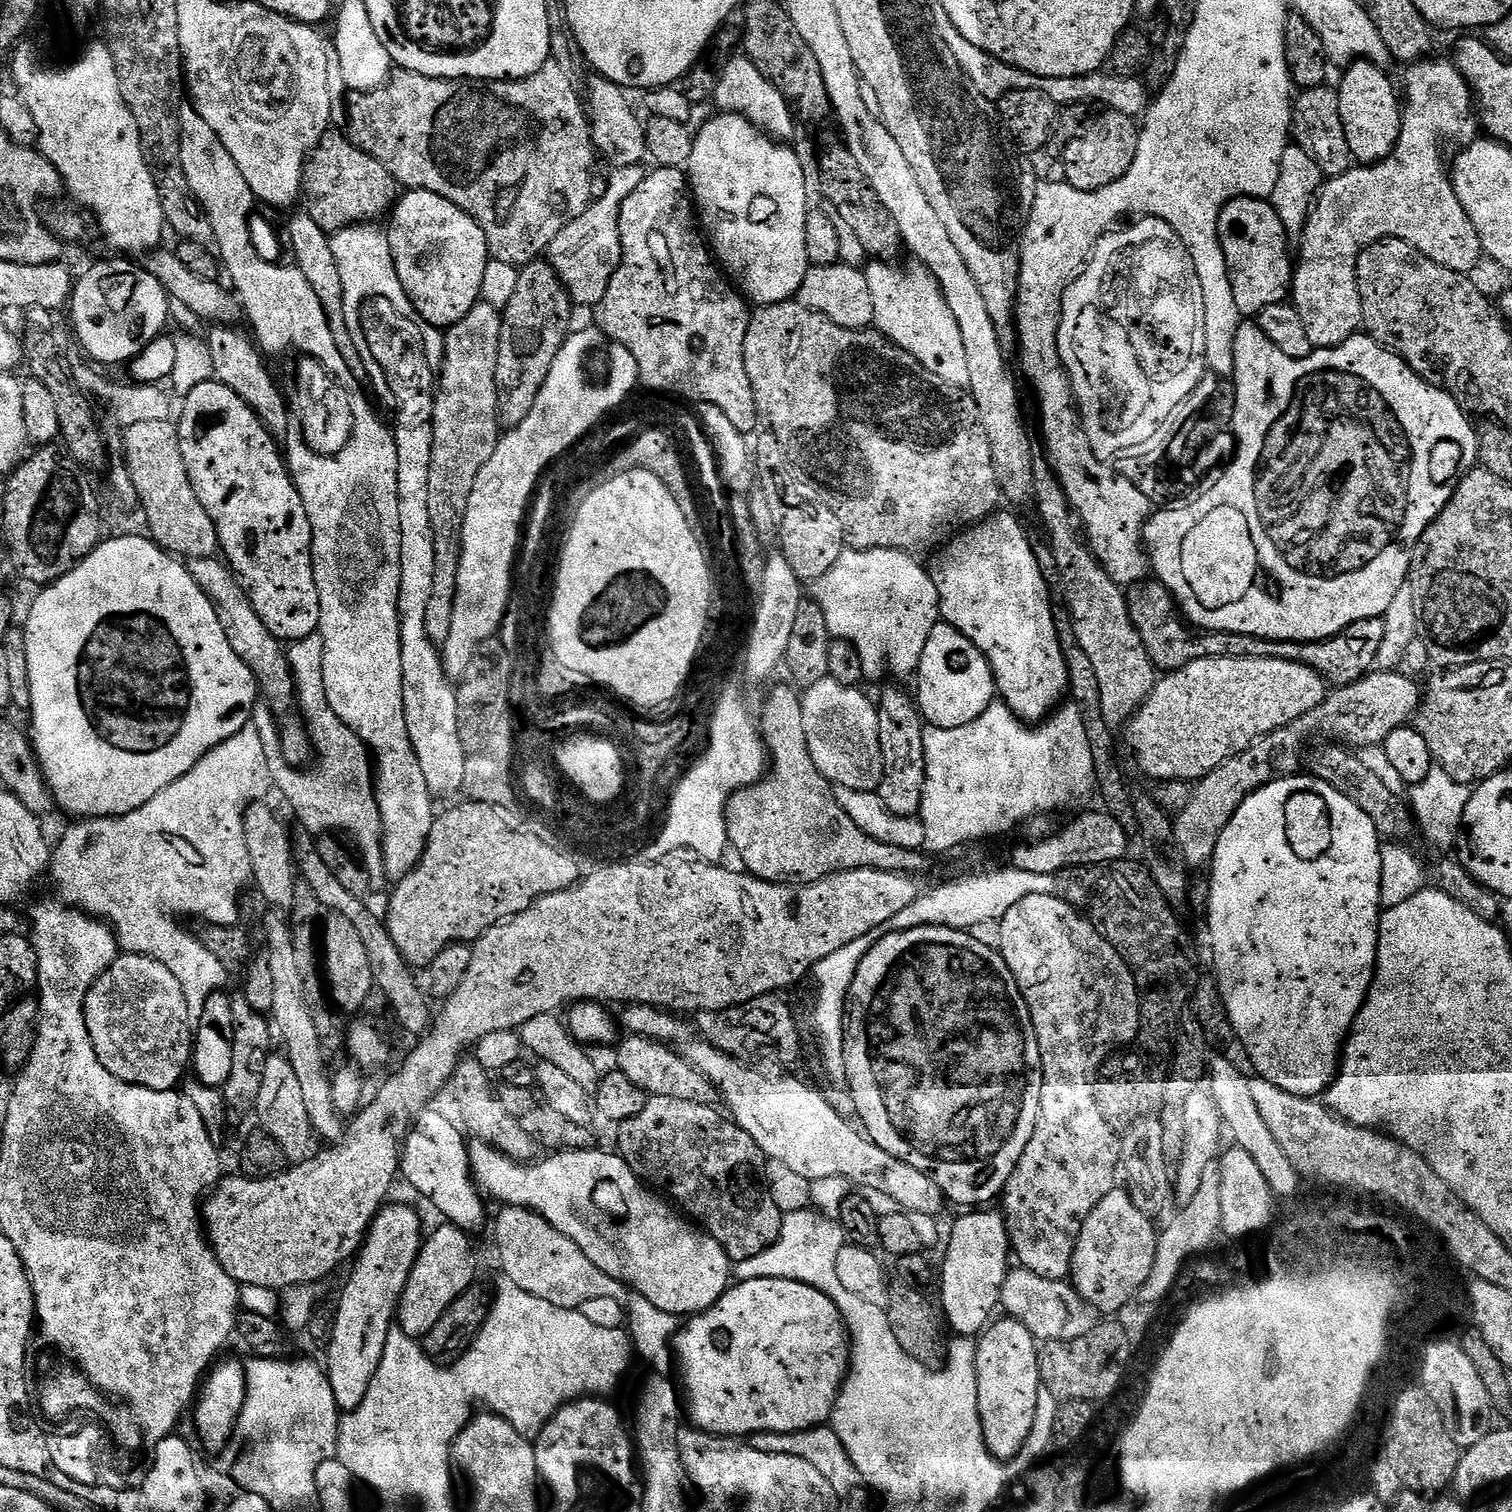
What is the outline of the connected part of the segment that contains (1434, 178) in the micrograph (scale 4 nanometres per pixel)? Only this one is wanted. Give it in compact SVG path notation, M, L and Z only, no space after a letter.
M1425 58L1407 65L1404 88L1408 91L1408 100L1406 96L1396 149L1378 164L1353 166L1341 176L1325 179L1312 205L1298 247L1298 259L1294 264L1290 303L1298 310L1306 326L1306 335L1310 337L1313 349L1337 348L1361 331L1364 307L1356 281L1356 263L1364 249L1374 242L1399 238L1407 244L1415 244L1418 251L1426 254L1426 258L1465 274L1475 273L1476 263L1482 260L1478 230L1474 230L1474 222L1470 222L1462 202L1458 202L1449 161L1444 161L1443 148L1447 140L1453 140L1456 146L1467 146L1477 139L1478 116L1474 111L1474 90L1466 78L1462 78L1451 59L1432 59Z

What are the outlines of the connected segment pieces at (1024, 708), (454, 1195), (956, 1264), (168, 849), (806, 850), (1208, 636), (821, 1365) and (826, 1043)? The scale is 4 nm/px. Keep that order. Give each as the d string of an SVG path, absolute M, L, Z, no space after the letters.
M997 510L993 512L991 516L981 520L979 524L973 524L972 527L967 529L963 534L953 536L951 540L947 541L947 543L939 549L938 555L940 555L940 557L937 558L936 564L929 563L927 570L932 576L934 590L938 590L941 621L950 626L954 626L963 636L970 638L970 642L974 642L974 646L978 646L980 652L984 653L989 666L992 668L992 677L996 679L996 690L999 699L1007 704L1010 711L1018 717L1019 720L1025 722L1040 722L1065 699L1066 693L1068 692L1066 662L1062 654L1062 646L1058 642L1058 630L1054 630L1052 599L1048 593L1046 578L1042 578L1042 570L1038 566L1038 558L1036 557L1036 549L1033 541L1028 541L1028 536L1024 533L1024 528L1020 525L1019 518L1011 516L1010 513L1004 511L1005 510Z
M425 1110L416 1117L411 1132L402 1141L400 1172L416 1192L421 1192L449 1224L475 1234L484 1224L484 1200L472 1179L472 1163L468 1157L469 1141L455 1123L451 1124L440 1112Z
M968 1210L960 1214L964 1216L957 1218L948 1236L944 1269L938 1272L943 1319L957 1331L957 1335L966 1338L979 1335L997 1315L1000 1291L1010 1270L1008 1227L999 1211L988 1211L992 1210Z
M317 634L293 640L287 654L296 683L298 712L315 756L316 769L313 772L303 772L306 771L303 767L288 764L280 745L277 717L273 716L271 708L260 706L253 711L251 722L246 727L208 751L182 778L154 794L146 806L138 806L138 810L125 816L77 819L61 834L50 856L50 877L56 883L56 892L60 895L57 897L67 905L107 922L125 953L149 956L162 962L162 966L178 978L178 986L182 986L182 994L186 994L186 1006L193 1022L202 1018L206 1002L225 987L223 984L230 980L230 974L222 962L206 950L199 935L192 933L191 936L172 916L197 916L204 924L229 926L239 921L236 919L240 916L240 895L252 879L244 811L249 805L268 798L272 780L277 790L288 799L293 814L300 819L297 820L299 827L313 834L335 832L351 836L359 846L370 874L372 892L378 894L386 885L382 814L376 801L370 753L362 738L358 738L358 734L354 734L354 730L350 730L350 726L330 710L330 702L326 702L326 686L322 682L322 638Z
M791 683L776 684L765 694L760 720L758 716L758 735L764 742L770 771L750 787L738 789L724 807L728 843L731 851L736 851L737 858L745 864L741 865L748 875L768 880L771 884L813 884L823 876L846 870L873 868L917 874L927 866L929 857L923 851L886 846L886 842L878 842L870 838L870 834L862 834L862 830L858 830L858 826L854 826L854 822L850 822L850 817L842 811L842 806L838 806L834 786L820 773L818 766L814 766L814 758L810 758L806 726L802 723L802 696Z
M1155 578L1127 585L1126 599L1130 622L1134 622L1142 638L1142 646L1146 646L1146 654L1150 654L1153 666L1164 674L1176 672L1202 658L1249 656L1305 664L1325 677L1329 685L1343 686L1358 682L1376 668L1378 650L1386 636L1384 621L1379 616L1354 622L1325 640L1263 640L1260 636L1243 636L1233 632L1203 632L1186 623L1172 591Z
M758 1276L744 1278L736 1283L729 1287L714 1307L707 1308L705 1312L691 1317L679 1329L674 1340L674 1352L678 1357L678 1370L680 1366L680 1372L684 1375L682 1392L686 1397L687 1415L688 1412L692 1415L691 1423L695 1427L701 1428L703 1432L713 1432L716 1436L733 1438L751 1438L757 1432L801 1432L807 1428L819 1428L827 1425L832 1419L832 1408L836 1405L840 1387L844 1385L844 1378L848 1374L850 1359L848 1330L844 1326L844 1319L838 1306L834 1306L834 1302L830 1302L830 1298L826 1298L826 1294L814 1290L814 1286L806 1286L797 1280L787 1280L777 1276Z
M879 931L866 934L862 938L854 938L850 946L842 946L842 950L834 950L830 958L822 958L814 969L816 976L816 1009L812 1012L812 1028L820 1039L820 1056L824 1059L824 1072L828 1080L836 1088L843 1089L846 1081L844 1078L844 1029L846 1027L846 1001L848 990L860 959L880 941Z

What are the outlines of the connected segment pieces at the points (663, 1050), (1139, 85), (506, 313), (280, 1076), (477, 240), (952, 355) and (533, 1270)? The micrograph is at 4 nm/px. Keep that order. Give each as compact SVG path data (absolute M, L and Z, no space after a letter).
M628 1034L625 1037L624 1041L623 1039L619 1041L621 1044L616 1052L615 1067L622 1074L626 1074L630 1082L642 1086L642 1090L649 1096L686 1098L686 1102L698 1102L699 1104L715 1105L717 1103L717 1088L690 1061L685 1060L679 1051L655 1040L648 1040L645 1036Z
M933 3L930 11L932 25L936 27L938 38L942 38L942 42L946 42L946 50L950 50L950 54L954 54L954 62L963 70L966 78L970 78L970 82L974 82L974 90L978 90L980 96L984 96L990 101L999 102L1007 92L1033 88L1049 96L1058 106L1064 106L1064 104L1104 104L1100 106L1133 118L1139 117L1150 103L1150 92L1145 81L1135 76L1115 74L1104 76L1103 71L1093 72L1090 76L1075 76L1074 78L1032 76L1026 70L1018 70L998 58L986 54L986 50L974 46L974 42L966 42L966 38L962 38L962 30L958 30L958 26L954 26L954 22L950 22L950 14L946 14L946 10L942 10L940 3Z
M537 258L523 265L517 274L517 285L510 302L502 310L502 334L498 342L498 418L501 429L517 428L530 414L530 406L538 398L558 350L569 335L568 323L574 305L564 284L556 276L547 259Z
M283 1054L269 1055L262 1070L262 1090L258 1090L258 1102L254 1116L260 1119L259 1127L282 1146L285 1161L299 1162L307 1160L313 1151L314 1133L310 1114L306 1114L306 1102L302 1099L302 1089L298 1077L294 1075L294 1066L290 1066L288 1057Z
M417 188L405 191L397 199L388 222L386 231L394 266L398 270L402 290L406 290L410 302L414 302L414 310L418 310L418 314L422 314L422 318L426 318L430 326L441 330L453 328L458 322L462 322L462 318L466 318L466 314L470 314L470 310L481 299L482 278L490 259L482 226L478 226L478 222L474 222L470 214L454 206L454 202L438 194L430 194L430 190Z
M872 262L863 269L866 282L870 282L870 298L874 298L874 324L882 335L906 350L930 374L938 374L942 382L950 382L961 390L967 389L968 377L964 375L962 332L954 314L946 306L946 298L938 282L919 262L908 269L891 268L888 262Z
M504 1206L499 1209L500 1217L496 1220L496 1248L500 1251L500 1264L504 1267L503 1275L513 1280L526 1294L554 1302L554 1306L579 1309L582 1302L590 1298L614 1298L624 1302L629 1296L629 1289L619 1280L610 1278L566 1234L554 1230L546 1218L529 1208Z

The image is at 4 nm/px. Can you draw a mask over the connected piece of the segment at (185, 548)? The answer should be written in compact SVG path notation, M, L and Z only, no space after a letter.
M171 419L156 422L135 422L123 429L124 460L123 467L128 469L134 482L139 511L144 511L148 519L147 535L156 541L159 548L171 552L177 558L195 558L198 556L216 556L220 552L220 539L214 530L214 522L210 522L210 514L202 510L202 502L198 502L198 494L194 494L194 486L190 482L190 474L182 462L180 453L180 434L177 425Z

